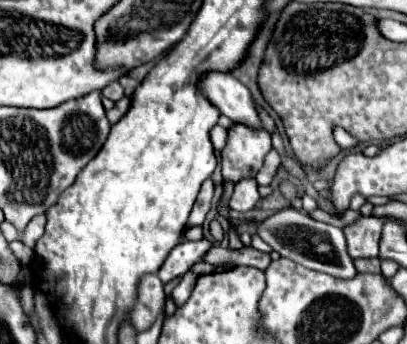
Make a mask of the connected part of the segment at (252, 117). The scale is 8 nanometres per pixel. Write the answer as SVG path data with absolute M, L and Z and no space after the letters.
M212 72L202 76L200 92L216 104L216 108L236 124L244 124L252 130L262 130L262 120L256 112L256 104L244 84L232 74Z

